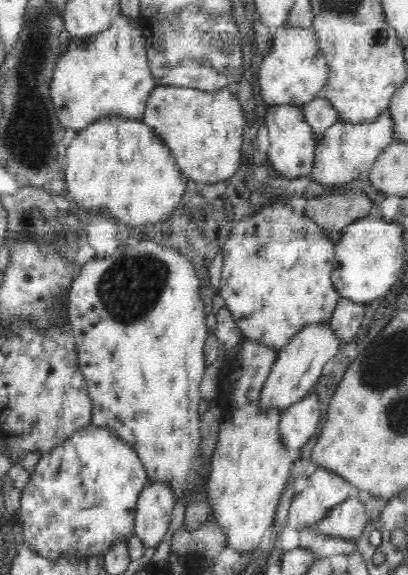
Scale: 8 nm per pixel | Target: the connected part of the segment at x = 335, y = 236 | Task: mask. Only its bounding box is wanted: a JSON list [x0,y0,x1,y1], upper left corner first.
[304,190,373,244]

